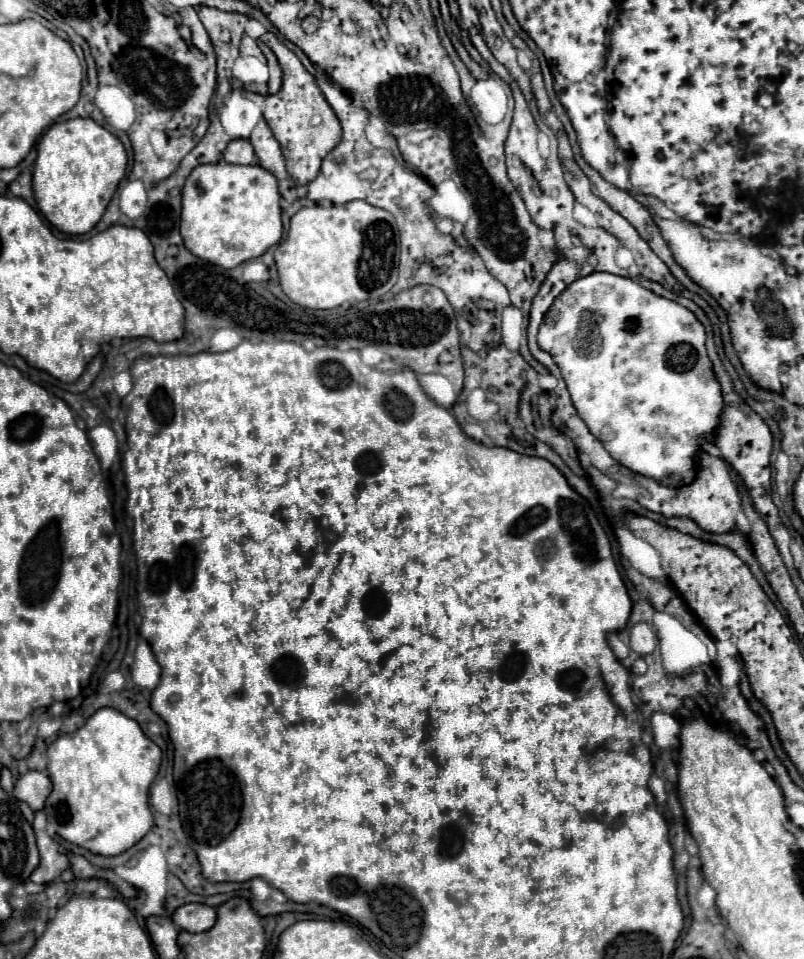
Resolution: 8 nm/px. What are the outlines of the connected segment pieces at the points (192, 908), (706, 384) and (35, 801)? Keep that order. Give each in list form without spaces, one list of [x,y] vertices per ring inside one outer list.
[[[185,904],[175,910],[173,922],[177,928],[187,932],[205,932],[217,920],[217,910],[205,904]]]
[[[593,272],[593,274],[585,276],[585,278],[577,278],[573,284],[569,284],[555,298],[551,308],[547,310],[547,314],[543,318],[543,324],[539,328],[539,336],[537,336],[537,342],[539,342],[541,350],[549,352],[553,362],[559,366],[579,416],[585,420],[585,424],[589,426],[593,436],[603,444],[603,448],[611,454],[611,458],[617,460],[621,466],[629,468],[631,472],[641,474],[645,478],[653,478],[653,480],[665,484],[669,488],[683,488],[683,486],[687,486],[687,484],[691,484],[695,480],[695,476],[699,472],[697,454],[703,448],[703,444],[715,440],[715,430],[721,424],[721,412],[725,408],[723,394],[721,394],[721,384],[719,384],[719,380],[717,380],[717,376],[713,372],[713,364],[711,364],[711,360],[707,356],[705,340],[707,340],[705,328],[695,318],[695,314],[691,310],[687,310],[685,306],[681,306],[681,304],[677,304],[673,300],[657,296],[655,292],[643,288],[641,284],[633,282],[631,278],[623,278],[623,276],[615,276],[615,274],[607,274],[607,272]]]
[[[27,770],[23,776],[17,778],[15,782],[15,790],[13,796],[17,800],[23,800],[31,806],[31,810],[41,810],[49,792],[51,792],[51,780],[47,776],[47,772],[39,772],[39,770]]]

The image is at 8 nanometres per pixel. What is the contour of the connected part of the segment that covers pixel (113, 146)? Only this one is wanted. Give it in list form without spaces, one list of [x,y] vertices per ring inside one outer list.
[[[91,118],[55,122],[37,144],[33,194],[41,214],[63,234],[87,234],[103,216],[127,170],[127,152],[117,136]]]

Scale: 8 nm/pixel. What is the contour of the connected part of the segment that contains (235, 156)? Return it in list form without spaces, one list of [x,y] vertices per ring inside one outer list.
[[[231,140],[223,152],[223,160],[229,164],[255,164],[257,156],[249,140]]]

